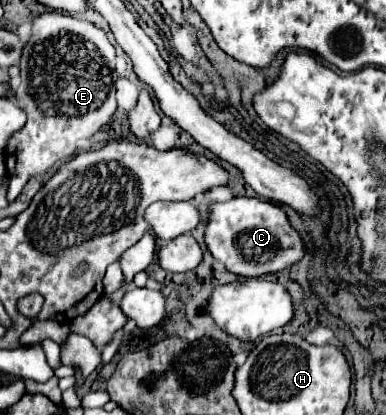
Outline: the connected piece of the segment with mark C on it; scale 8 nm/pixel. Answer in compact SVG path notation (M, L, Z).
M233 197L231 201L215 203L211 207L205 243L217 261L241 277L279 273L299 263L307 253L301 235L291 227L283 207L257 197Z

